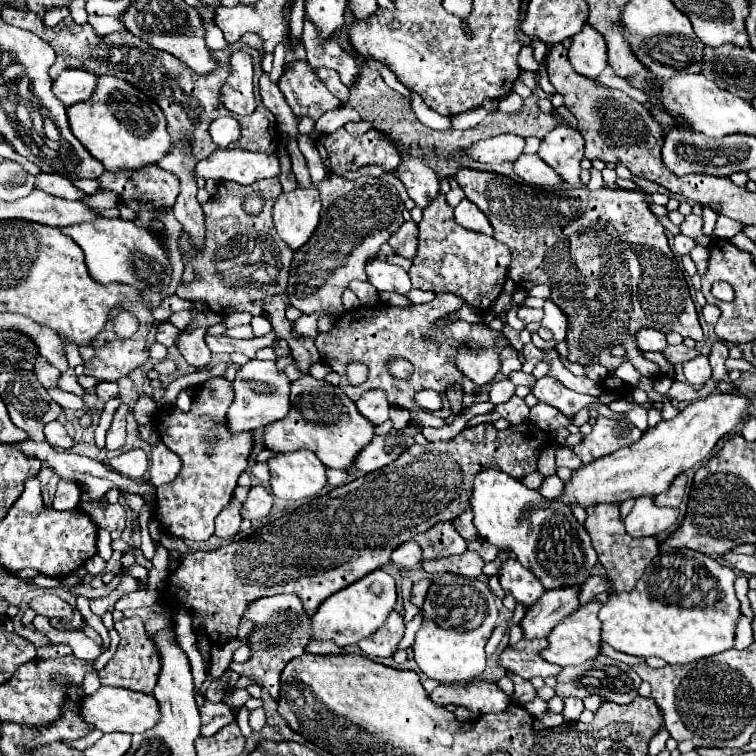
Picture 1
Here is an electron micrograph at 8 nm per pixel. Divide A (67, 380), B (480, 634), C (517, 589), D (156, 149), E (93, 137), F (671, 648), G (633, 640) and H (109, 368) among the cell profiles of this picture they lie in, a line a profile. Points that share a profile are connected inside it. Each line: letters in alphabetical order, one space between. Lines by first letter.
A
B
C
D E
F G
H

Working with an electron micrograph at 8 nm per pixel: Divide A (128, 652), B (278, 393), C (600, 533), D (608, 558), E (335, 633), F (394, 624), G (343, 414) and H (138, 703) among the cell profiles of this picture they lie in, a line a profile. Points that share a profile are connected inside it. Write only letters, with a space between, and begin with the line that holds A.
A
B
C D
E
F
G
H

